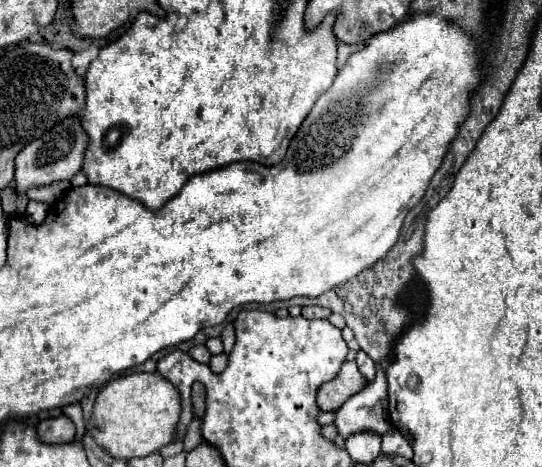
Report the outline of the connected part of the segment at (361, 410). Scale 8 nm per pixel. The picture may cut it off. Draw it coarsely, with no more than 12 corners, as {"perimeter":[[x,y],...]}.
{"perimeter":[[376,364],[372,385],[352,395],[334,425],[342,437],[384,435],[388,415],[385,370]]}

